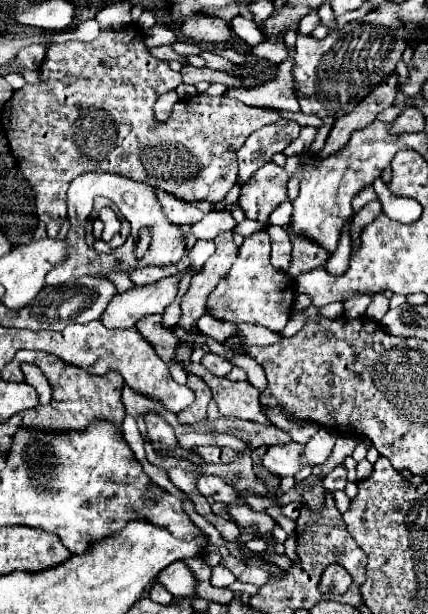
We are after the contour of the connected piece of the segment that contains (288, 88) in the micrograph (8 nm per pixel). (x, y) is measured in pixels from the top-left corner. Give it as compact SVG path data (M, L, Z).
M287 30L285 34L285 42L287 42L287 60L283 64L279 64L279 72L277 78L257 86L253 90L245 90L245 88L233 88L227 90L225 96L237 100L243 100L245 104L251 106L281 106L283 110L289 112L301 112L299 102L293 93L293 58L295 58L295 32Z

